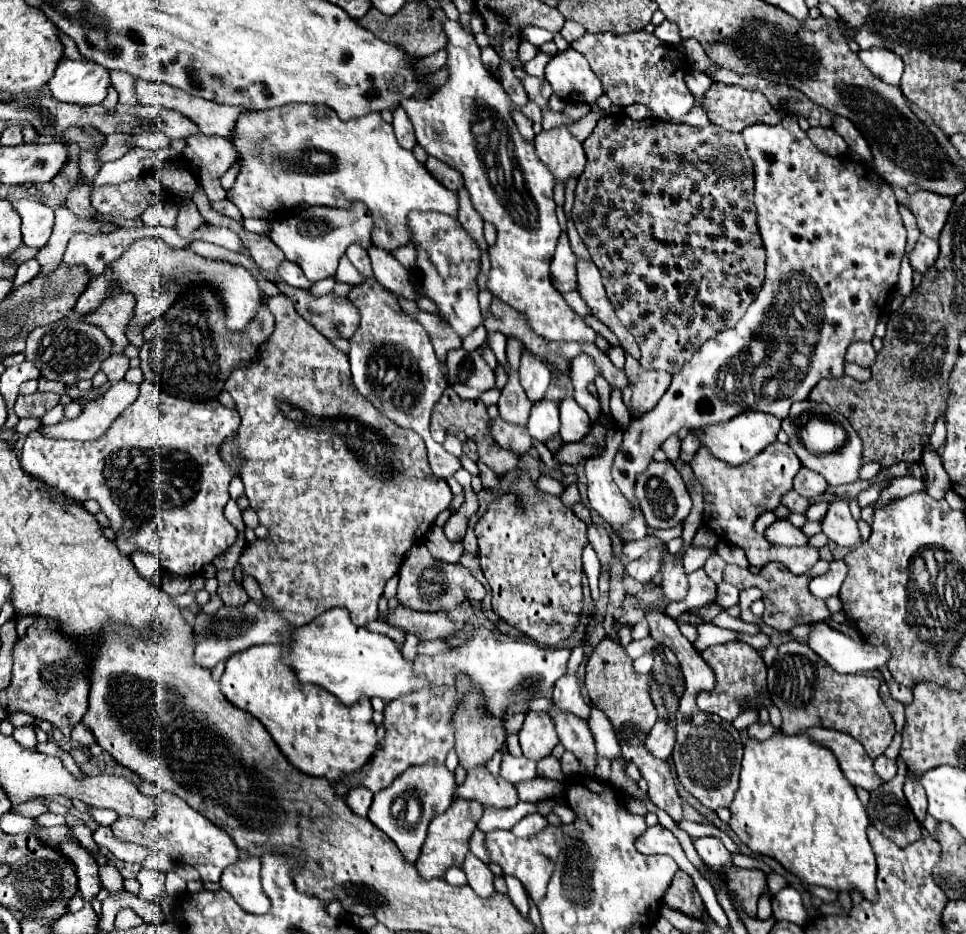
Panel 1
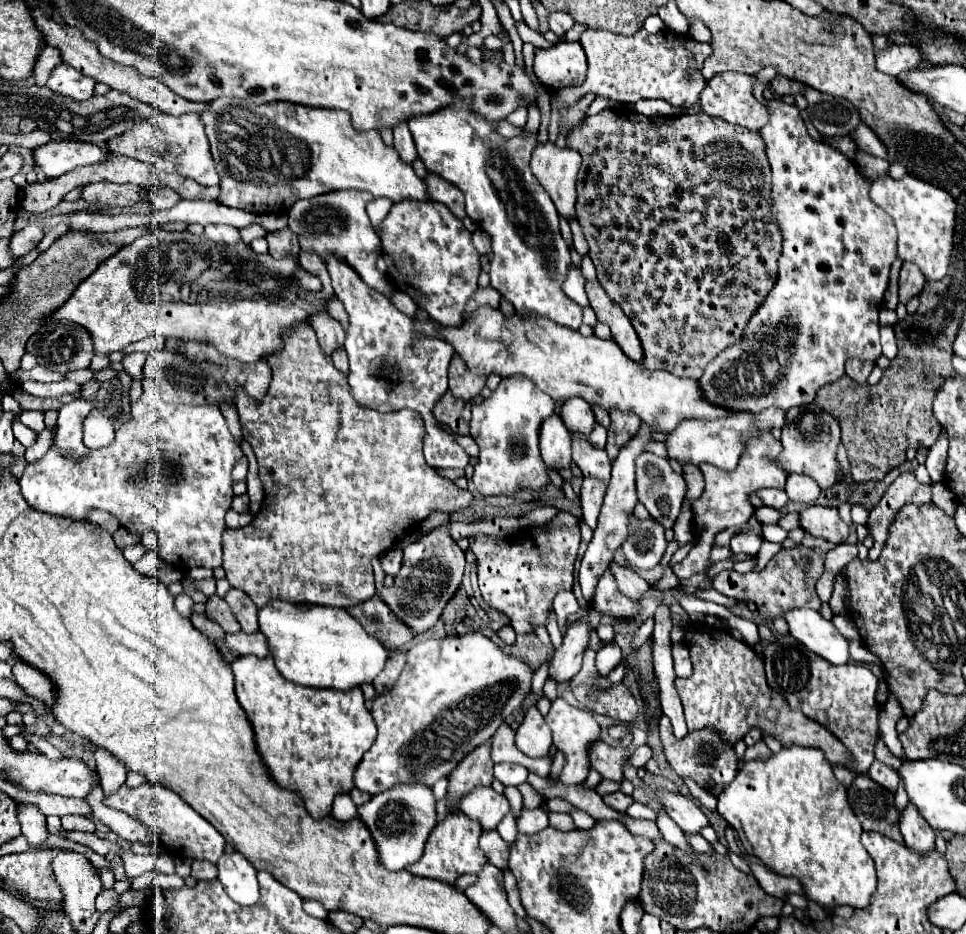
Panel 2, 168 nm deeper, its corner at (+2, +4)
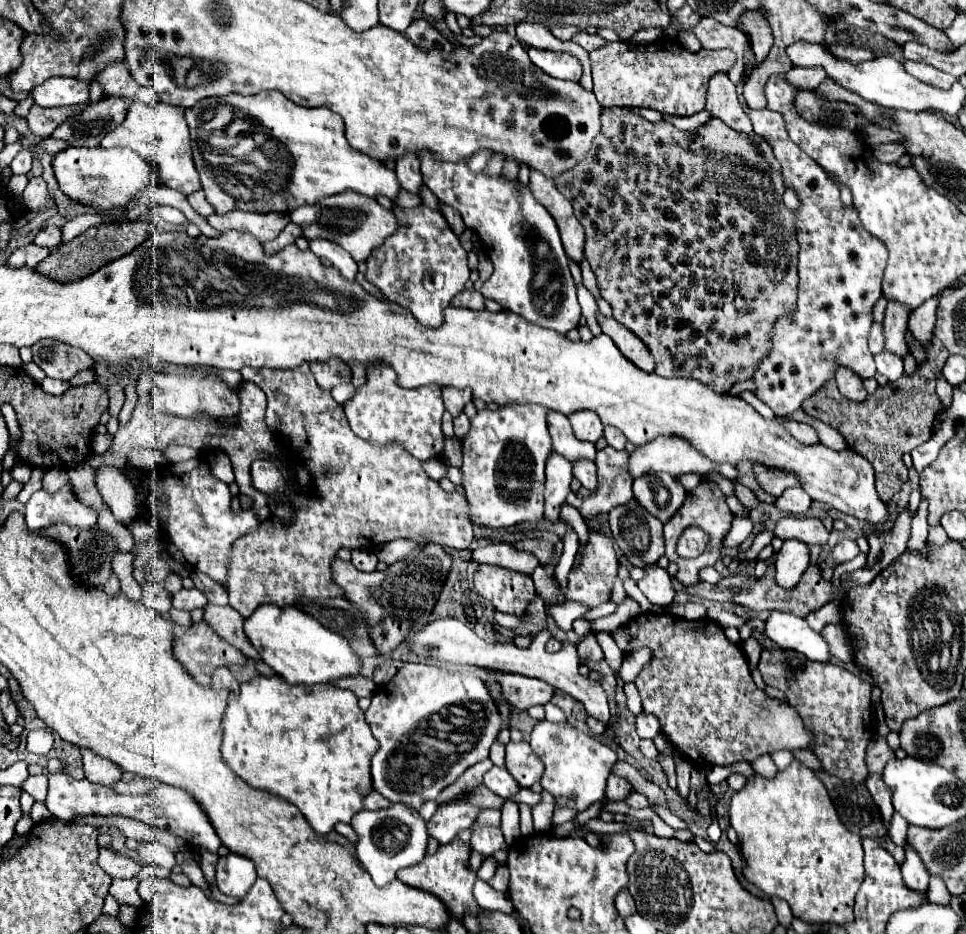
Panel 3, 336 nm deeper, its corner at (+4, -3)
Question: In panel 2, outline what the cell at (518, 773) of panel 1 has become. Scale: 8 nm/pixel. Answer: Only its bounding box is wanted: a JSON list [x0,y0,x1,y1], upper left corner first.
[494,762,528,786]

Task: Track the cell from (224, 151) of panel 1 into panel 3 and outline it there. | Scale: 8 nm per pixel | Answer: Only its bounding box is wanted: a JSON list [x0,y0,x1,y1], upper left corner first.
[100,101,202,195]

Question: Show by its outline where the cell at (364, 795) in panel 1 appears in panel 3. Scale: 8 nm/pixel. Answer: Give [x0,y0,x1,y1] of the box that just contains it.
[364,791,388,809]

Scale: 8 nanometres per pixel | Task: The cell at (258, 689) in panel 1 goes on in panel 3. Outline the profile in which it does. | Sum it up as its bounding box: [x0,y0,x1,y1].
[224,675,378,835]

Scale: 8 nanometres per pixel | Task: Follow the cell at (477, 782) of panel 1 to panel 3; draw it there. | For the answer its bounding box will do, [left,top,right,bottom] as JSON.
[470,825,504,855]

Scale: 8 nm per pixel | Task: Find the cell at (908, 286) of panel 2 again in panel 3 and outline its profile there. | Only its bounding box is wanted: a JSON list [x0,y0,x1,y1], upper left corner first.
[884,303,908,355]

